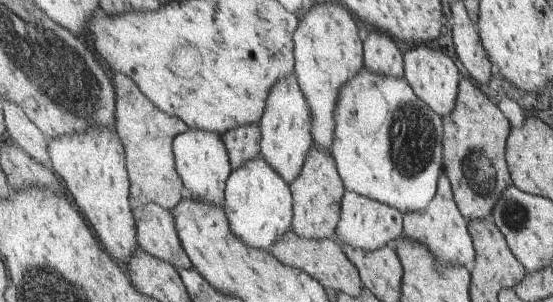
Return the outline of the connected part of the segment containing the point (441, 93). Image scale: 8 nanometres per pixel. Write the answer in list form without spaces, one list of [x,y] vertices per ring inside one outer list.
[[[429,44],[409,46],[403,56],[405,59],[405,77],[415,89],[416,95],[419,95],[442,117],[451,114],[457,104],[462,77],[454,59],[438,49],[433,49]]]

